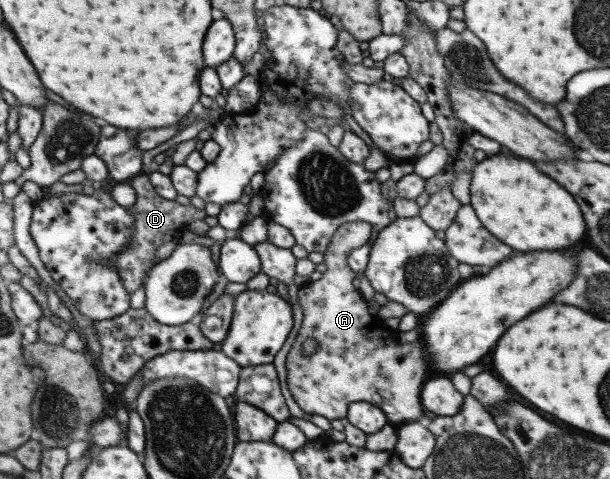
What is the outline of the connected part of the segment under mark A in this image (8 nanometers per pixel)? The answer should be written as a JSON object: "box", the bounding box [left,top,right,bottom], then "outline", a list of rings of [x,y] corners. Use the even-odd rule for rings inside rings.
{"box":[286,222,432,423],"outline":[[[347,222],[341,224],[330,239],[323,252],[326,271],[322,280],[314,280],[300,286],[298,302],[304,314],[301,328],[286,357],[286,383],[294,400],[304,413],[322,416],[328,421],[346,418],[351,402],[369,402],[378,406],[388,423],[411,423],[425,421],[427,413],[421,401],[422,386],[432,376],[430,362],[426,362],[426,350],[421,341],[401,343],[398,331],[388,330],[386,325],[376,326],[382,319],[370,314],[367,301],[354,287],[352,280],[359,276],[348,264],[347,256],[351,250],[363,247],[370,238],[372,225],[369,222]],[[308,338],[315,338],[318,350],[311,356],[302,354],[302,343]]]}

